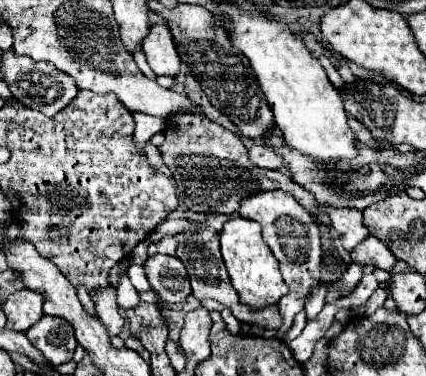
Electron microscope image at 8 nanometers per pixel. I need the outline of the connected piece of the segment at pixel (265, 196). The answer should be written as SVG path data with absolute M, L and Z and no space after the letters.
M283 190L259 192L255 196L243 198L237 214L243 216L243 218L251 218L251 220L261 224L263 240L281 264L283 280L289 286L289 294L285 294L279 300L279 308L281 308L281 314L283 314L283 328L277 331L276 337L283 340L291 327L295 314L303 310L307 294L311 292L311 288L319 286L319 282L321 282L319 280L319 272L321 272L319 226L317 226L315 218L291 194L287 194Z

